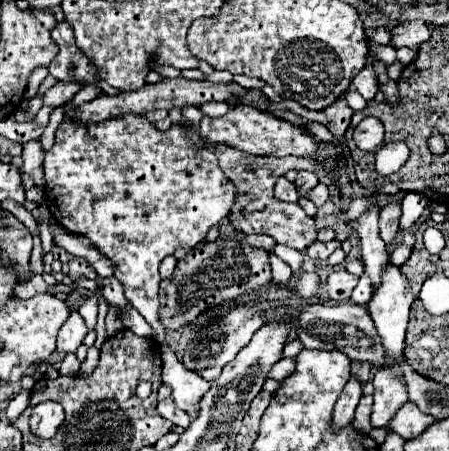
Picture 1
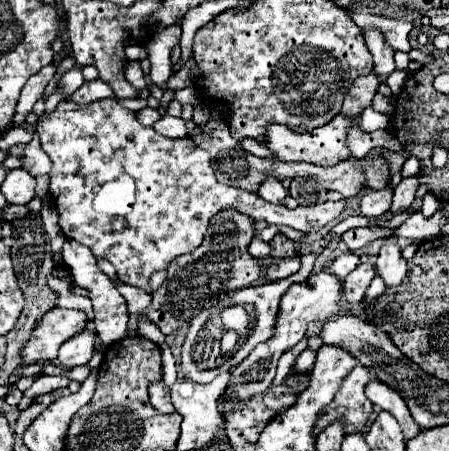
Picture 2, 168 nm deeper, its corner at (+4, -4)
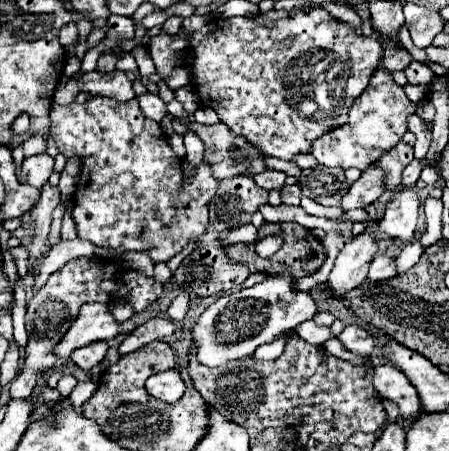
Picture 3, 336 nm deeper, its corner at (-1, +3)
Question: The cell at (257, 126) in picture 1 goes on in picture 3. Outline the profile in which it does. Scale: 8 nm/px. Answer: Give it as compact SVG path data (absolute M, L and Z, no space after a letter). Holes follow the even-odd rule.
M376 71L364 93L352 103L348 121L324 133L320 139L312 141L310 153L316 157L320 165L340 167L340 169L356 167L364 171L372 165L372 161L376 161L376 157L380 157L380 153L388 151L392 145L396 145L402 139L402 135L408 131L406 117L412 115L414 111L416 111L416 103L412 103L406 97L404 87L396 85L390 73Z

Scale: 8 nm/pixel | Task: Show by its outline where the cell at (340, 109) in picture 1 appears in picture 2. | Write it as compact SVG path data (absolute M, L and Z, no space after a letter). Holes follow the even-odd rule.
M375 72L365 74L365 76L357 76L355 84L351 86L349 94L345 96L341 112L347 116L357 114L357 112L361 114L367 106L371 106L379 84L381 84L381 80L379 80L379 76L375 76Z

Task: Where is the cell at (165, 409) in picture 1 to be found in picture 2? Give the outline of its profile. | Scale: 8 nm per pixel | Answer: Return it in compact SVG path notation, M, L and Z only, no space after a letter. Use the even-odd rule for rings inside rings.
M159 380L155 384L151 384L149 388L149 396L151 396L151 404L155 410L159 410L161 414L171 414L175 408L171 404L171 396L169 390L165 388L165 384Z

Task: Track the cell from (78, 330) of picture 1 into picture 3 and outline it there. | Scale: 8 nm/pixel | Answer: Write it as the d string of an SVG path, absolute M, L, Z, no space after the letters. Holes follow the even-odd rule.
M94 341L90 345L84 345L76 351L72 351L70 359L84 371L92 369L96 363L100 363L104 357L106 357L106 351L108 351L108 343L106 341Z

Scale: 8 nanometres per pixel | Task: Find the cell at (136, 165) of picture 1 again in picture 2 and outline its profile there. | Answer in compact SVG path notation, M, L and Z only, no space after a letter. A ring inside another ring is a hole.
M63 100L59 102L57 110L53 110L51 114L43 114L37 122L37 134L41 138L41 148L49 154L51 162L53 162L53 168L51 168L51 194L55 198L55 204L57 204L57 210L59 210L59 226L63 230L63 234L69 238L69 240L77 240L79 244L85 244L87 248L91 248L91 252L95 254L95 258L103 258L103 260L109 260L115 268L117 268L117 274L119 274L119 280L125 282L125 284L131 284L131 286L137 286L137 288L143 288L147 292L151 292L151 286L149 286L149 276L157 270L165 270L177 256L183 256L183 254L189 254L193 252L197 246L201 246L203 242L203 236L205 236L205 230L209 226L209 220L213 214L217 214L219 210L223 208L237 208L239 212L243 214L249 214L253 216L255 220L267 220L269 224L285 224L285 226L291 226L295 230L303 230L303 232L313 232L313 230L319 230L323 228L325 224L329 224L331 220L339 218L343 208L345 208L345 200L339 200L339 202L323 202L323 204L315 204L315 206L297 206L295 210L289 210L281 204L271 204L267 200L263 200L261 196L253 194L253 192L245 192L245 190L237 190L237 188L231 188L231 186L225 186L225 184L219 184L215 180L215 174L213 174L213 168L211 168L211 160L207 156L207 150L195 146L195 142L191 138L181 138L181 140L171 140L171 138L165 138L161 134L157 134L153 128L147 128L143 124L139 124L135 112L123 108L117 100L99 100L99 102L91 102L91 104L85 104L85 106L79 106L71 100Z

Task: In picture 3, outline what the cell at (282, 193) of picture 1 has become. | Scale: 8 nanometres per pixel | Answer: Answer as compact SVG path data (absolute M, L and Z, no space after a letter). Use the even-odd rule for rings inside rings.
M266 169L264 173L256 175L254 181L258 187L270 191L270 189L282 189L284 187L284 179L286 179L286 173L282 171L274 171L274 169Z

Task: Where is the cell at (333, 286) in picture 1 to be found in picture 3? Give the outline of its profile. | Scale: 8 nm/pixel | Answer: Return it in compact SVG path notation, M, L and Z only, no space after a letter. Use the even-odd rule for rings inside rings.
M378 255L372 263L370 263L370 271L368 271L368 281L382 281L382 279L390 279L396 275L394 269L394 259L388 255Z

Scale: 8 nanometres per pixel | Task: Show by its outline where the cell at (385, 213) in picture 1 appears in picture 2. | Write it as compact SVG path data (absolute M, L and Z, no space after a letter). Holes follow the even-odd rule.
M421 170L415 176L403 178L395 186L395 196L393 196L393 206L391 206L391 212L393 214L397 214L401 210L407 210L411 206L411 202L415 200L415 192L419 188L419 176L421 176Z

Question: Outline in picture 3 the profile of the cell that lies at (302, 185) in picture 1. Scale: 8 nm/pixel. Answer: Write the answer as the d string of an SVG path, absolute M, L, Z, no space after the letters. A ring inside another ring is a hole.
M316 165L312 169L302 169L298 179L302 195L314 199L320 205L340 207L340 197L348 193L348 183L344 179L342 169L332 169L324 165Z

